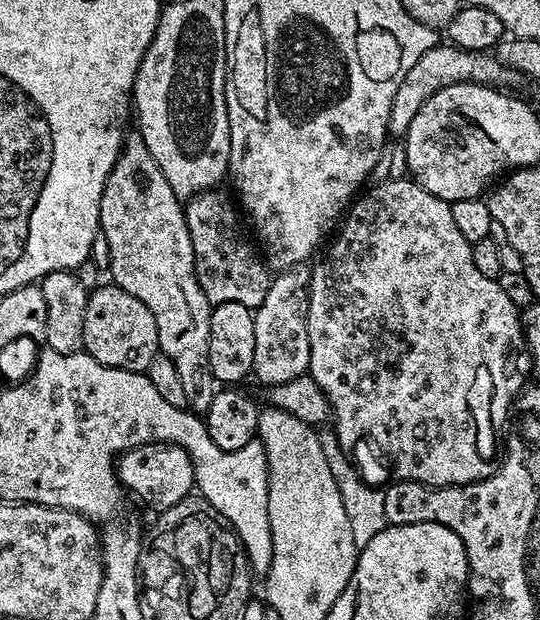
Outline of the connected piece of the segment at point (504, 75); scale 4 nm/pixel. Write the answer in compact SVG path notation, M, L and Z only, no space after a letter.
M437 43L421 55L418 63L414 63L410 71L406 71L406 79L398 83L394 103L390 103L389 134L393 138L396 136L396 139L403 138L410 123L414 123L414 115L418 115L422 103L426 103L426 99L440 91L442 87L470 83L471 85L488 85L491 89L501 91L516 91L520 81L522 81L521 73L506 67L506 63L498 60L495 52L466 51L451 43Z

